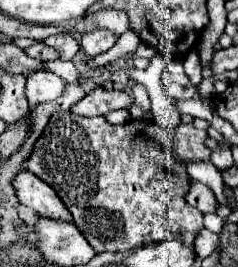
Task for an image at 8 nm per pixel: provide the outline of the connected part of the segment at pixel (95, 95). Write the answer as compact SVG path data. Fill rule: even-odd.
M97 87L89 91L77 105L71 107L73 113L83 117L95 117L95 115L107 115L113 109L127 109L131 105L131 97L123 91L107 91L103 87Z

